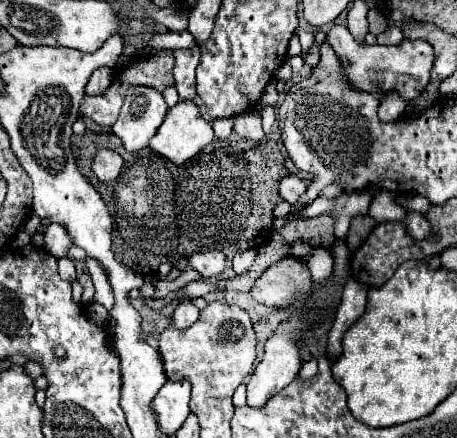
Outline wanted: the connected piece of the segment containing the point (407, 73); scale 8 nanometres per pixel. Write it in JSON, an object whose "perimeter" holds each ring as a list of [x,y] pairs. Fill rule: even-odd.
{"perimeter":[[[333,25],[329,35],[327,35],[327,41],[343,61],[349,61],[347,73],[349,73],[351,83],[357,89],[363,89],[363,91],[369,91],[369,93],[377,95],[379,99],[383,99],[383,95],[387,91],[395,89],[407,101],[411,101],[411,99],[419,97],[419,93],[429,83],[431,67],[433,67],[433,61],[435,61],[435,51],[425,41],[403,39],[399,45],[391,45],[391,47],[385,47],[385,45],[359,45],[359,43],[355,43],[355,39],[351,37],[351,33],[345,25]]]}

